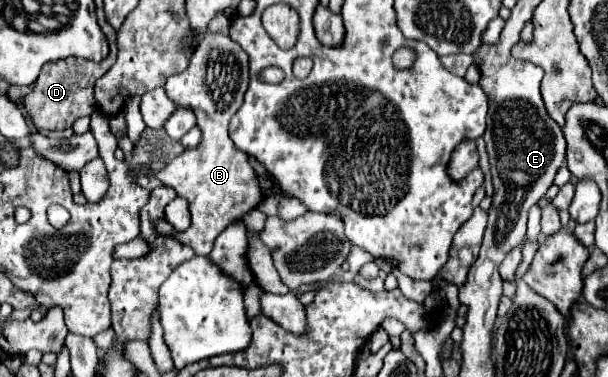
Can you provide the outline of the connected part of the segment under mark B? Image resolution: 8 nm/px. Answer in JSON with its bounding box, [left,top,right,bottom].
[138,33,262,255]

